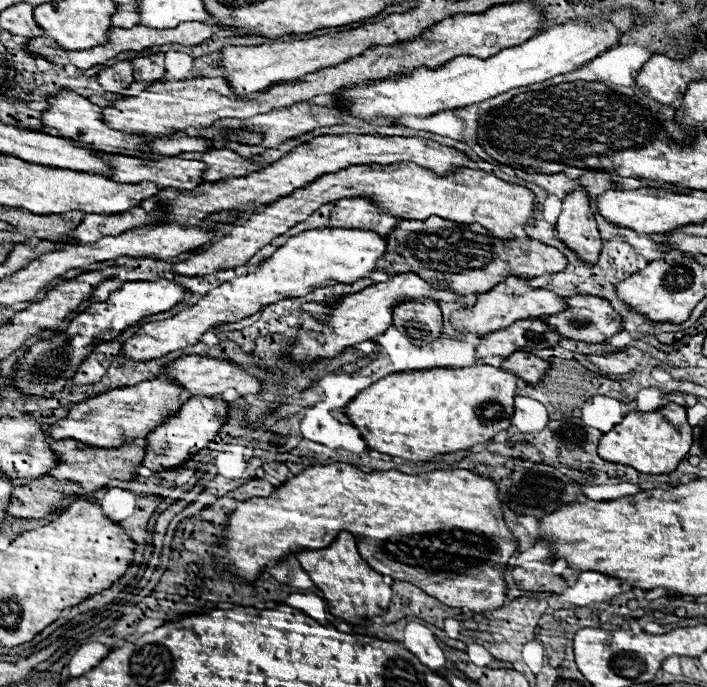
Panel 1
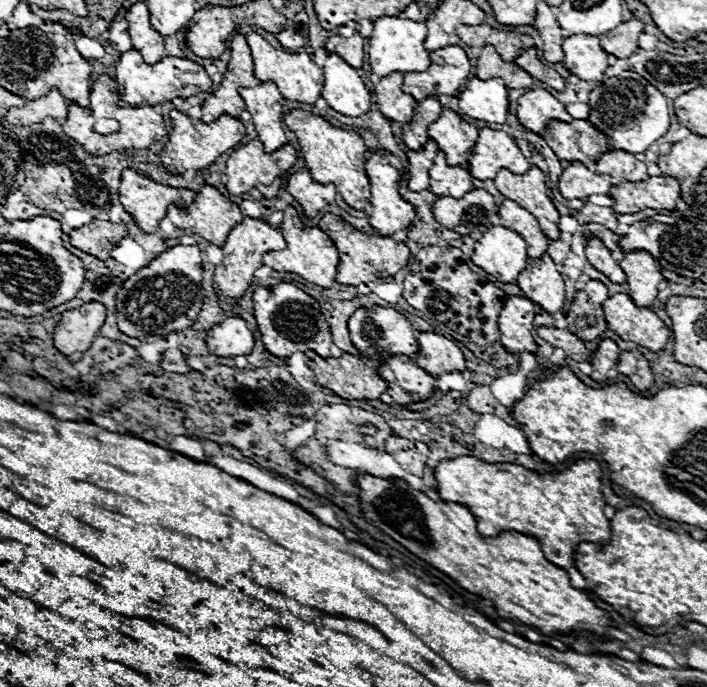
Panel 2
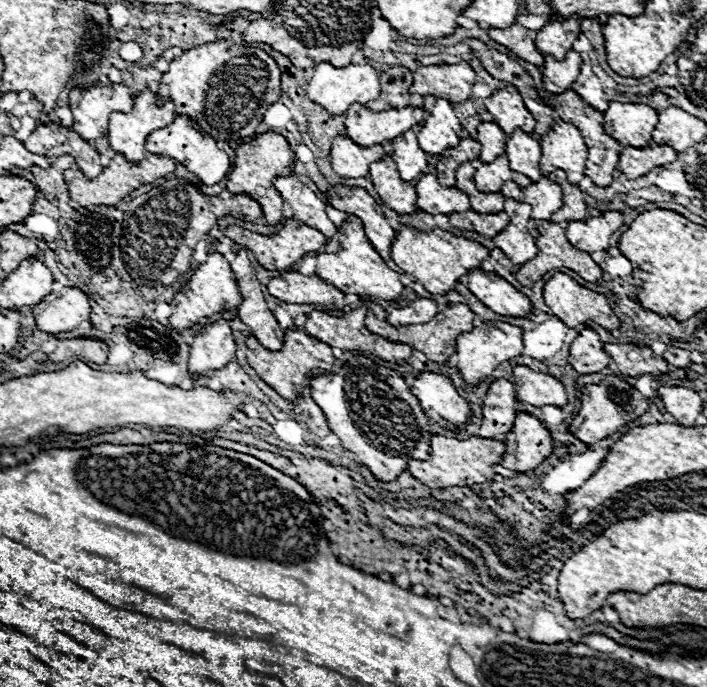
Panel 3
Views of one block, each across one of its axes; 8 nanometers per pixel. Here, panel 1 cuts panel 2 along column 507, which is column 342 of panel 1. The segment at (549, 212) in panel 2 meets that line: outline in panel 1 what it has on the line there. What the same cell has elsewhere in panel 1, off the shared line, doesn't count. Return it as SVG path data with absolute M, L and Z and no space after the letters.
M412 162L408 164L370 164L370 166L352 166L340 172L324 174L310 182L304 188L298 188L290 196L276 200L266 206L262 212L252 214L246 222L238 224L224 240L214 242L206 250L194 254L192 258L178 262L174 272L184 276L202 276L212 274L222 268L234 268L246 264L260 248L270 244L276 236L288 232L298 222L304 222L312 212L316 212L322 204L336 202L344 196L372 196L372 200L380 200L380 208L384 212L392 212L392 216L400 216L404 220L426 220L430 216L440 216L458 224L482 224L492 232L498 240L512 240L524 236L522 230L534 218L534 192L520 186L510 184L494 174L484 170L462 168L460 172L452 172L452 176L436 176L428 172L428 168L420 168Z

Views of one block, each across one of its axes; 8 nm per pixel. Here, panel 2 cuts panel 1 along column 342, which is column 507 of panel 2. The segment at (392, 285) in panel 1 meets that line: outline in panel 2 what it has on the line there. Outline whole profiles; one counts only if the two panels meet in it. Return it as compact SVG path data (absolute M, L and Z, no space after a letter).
M508 296L504 308L500 312L498 328L502 346L518 356L520 352L536 352L538 344L532 338L532 322L534 322L534 302L524 296Z

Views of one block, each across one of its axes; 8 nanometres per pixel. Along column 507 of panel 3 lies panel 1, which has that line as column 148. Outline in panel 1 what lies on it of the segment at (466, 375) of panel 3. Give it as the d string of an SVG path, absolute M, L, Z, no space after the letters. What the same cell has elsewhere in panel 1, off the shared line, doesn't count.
M324 228L324 230L306 230L298 236L288 238L286 244L282 244L268 260L264 260L254 274L244 274L238 276L230 282L224 282L222 286L210 290L198 304L190 306L188 310L178 312L176 316L168 318L168 320L158 320L158 322L148 322L142 324L140 330L128 338L122 344L122 356L126 356L132 362L148 362L148 360L156 360L162 358L164 354L170 354L174 350L182 350L186 346L194 346L200 336L214 326L220 324L228 324L228 322L238 322L242 318L248 318L252 314L256 314L258 310L264 308L264 304L274 304L276 300L284 300L286 296L304 296L308 288L324 288L324 286L334 286L336 282L340 284L352 284L356 280L366 278L370 272L376 270L376 264L380 258L384 258L386 254L386 236L380 236L372 230L358 230L358 228Z

